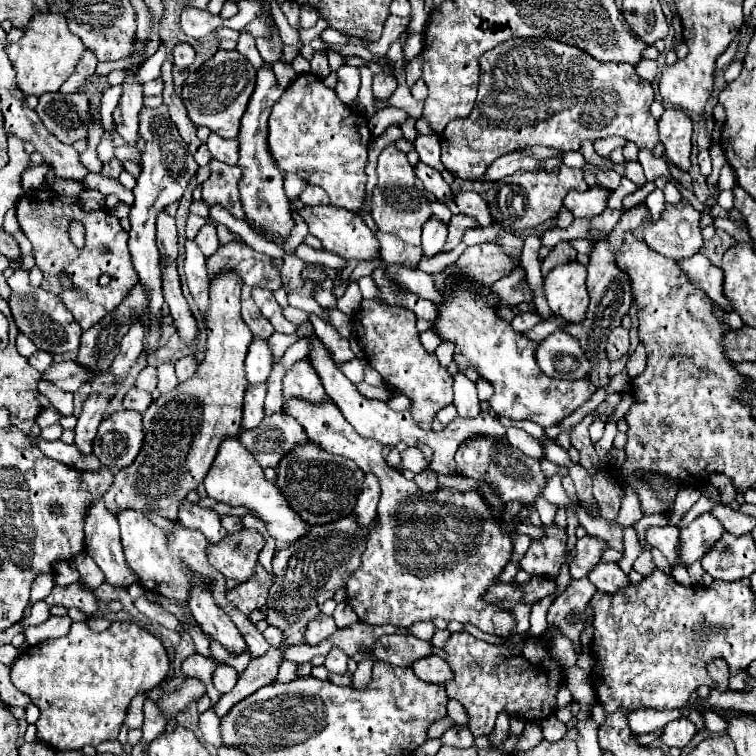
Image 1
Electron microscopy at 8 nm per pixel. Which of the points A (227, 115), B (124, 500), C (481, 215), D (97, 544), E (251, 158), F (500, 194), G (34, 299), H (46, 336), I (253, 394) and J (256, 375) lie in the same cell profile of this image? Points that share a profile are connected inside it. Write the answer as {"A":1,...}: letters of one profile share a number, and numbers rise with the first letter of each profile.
{"A":1,"B":2,"C":3,"D":4,"E":5,"F":6,"G":7,"H":7,"I":8,"J":9}

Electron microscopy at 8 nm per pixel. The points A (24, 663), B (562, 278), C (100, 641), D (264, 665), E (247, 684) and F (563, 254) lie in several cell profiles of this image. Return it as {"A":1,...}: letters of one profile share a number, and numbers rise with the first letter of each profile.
{"A":1,"B":2,"C":1,"D":3,"E":3,"F":4}

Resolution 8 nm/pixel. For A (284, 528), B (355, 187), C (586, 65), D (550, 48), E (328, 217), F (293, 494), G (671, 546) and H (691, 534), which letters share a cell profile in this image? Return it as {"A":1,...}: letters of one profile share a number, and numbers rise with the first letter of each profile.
{"A":1,"B":2,"C":3,"D":3,"E":4,"F":5,"G":6,"H":7}

